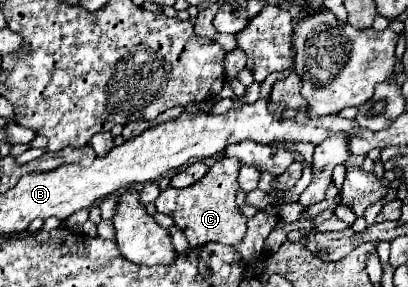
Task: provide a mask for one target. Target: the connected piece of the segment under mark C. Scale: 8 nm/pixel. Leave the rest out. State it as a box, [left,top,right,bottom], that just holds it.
[154,158,248,246]

